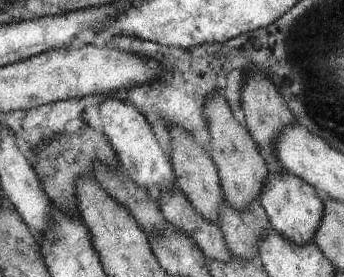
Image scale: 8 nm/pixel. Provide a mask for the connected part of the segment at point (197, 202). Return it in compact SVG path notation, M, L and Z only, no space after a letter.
M170 125L168 127L168 133L170 135L171 145L171 161L175 183L186 199L192 203L192 207L206 219L206 221L212 221L212 223L218 223L218 209L220 209L220 203L225 201L222 186L220 185L219 175L216 169L214 161L211 156L206 155L204 147L190 135L186 133L184 129L176 127L176 125Z

